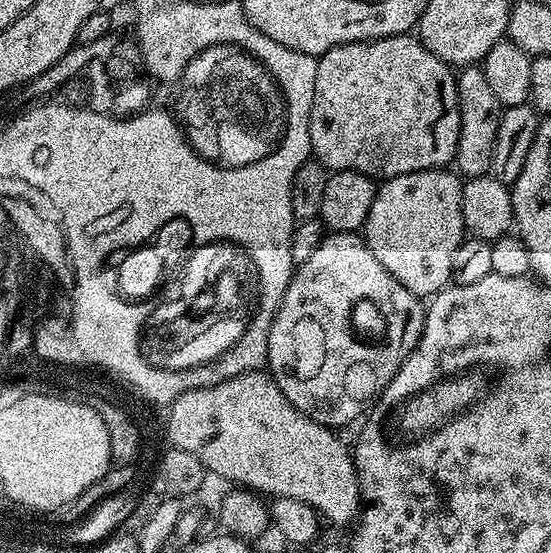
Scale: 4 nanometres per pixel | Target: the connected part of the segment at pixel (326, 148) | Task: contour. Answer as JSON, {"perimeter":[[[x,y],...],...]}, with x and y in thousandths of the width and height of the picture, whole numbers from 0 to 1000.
{"perimeter":[[[755,63],[697,65],[686,72],[653,72],[635,80],[610,80],[601,90],[593,90],[579,103],[572,127],[572,177],[564,192],[564,213],[561,215],[564,235],[566,280],[581,289],[592,304],[615,311],[650,311],[661,318],[677,320],[679,327],[697,329],[748,311],[773,311],[777,304],[806,306],[824,295],[829,280],[829,259],[833,257],[833,235],[837,233],[837,208],[833,206],[833,184],[829,183],[829,141],[824,125],[782,90],[766,80]]]}

